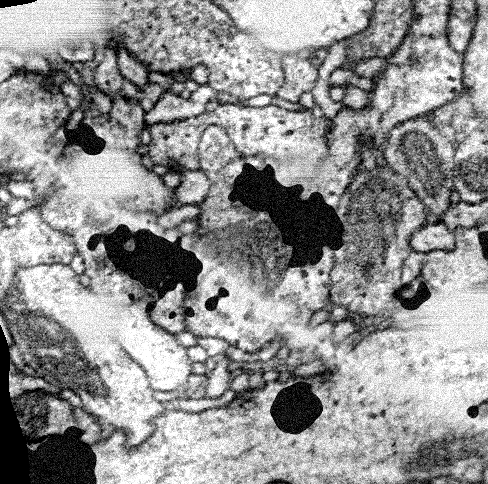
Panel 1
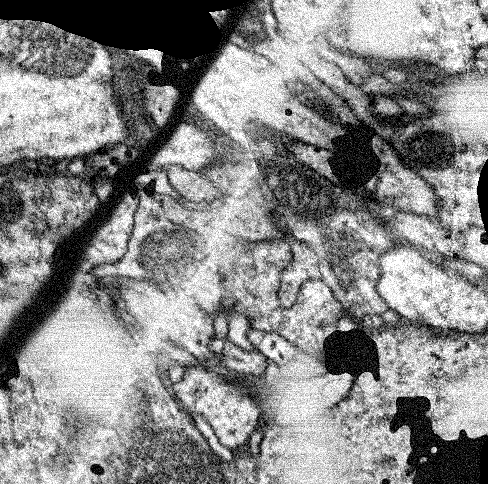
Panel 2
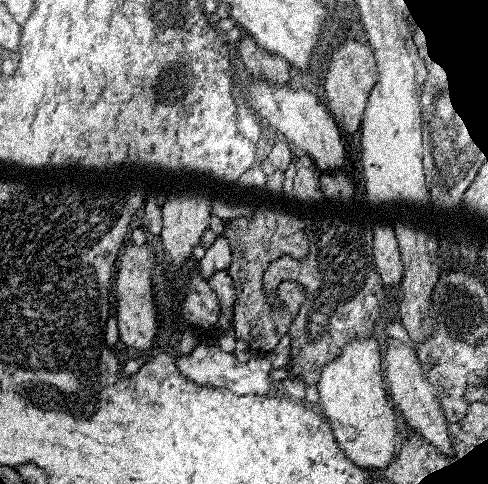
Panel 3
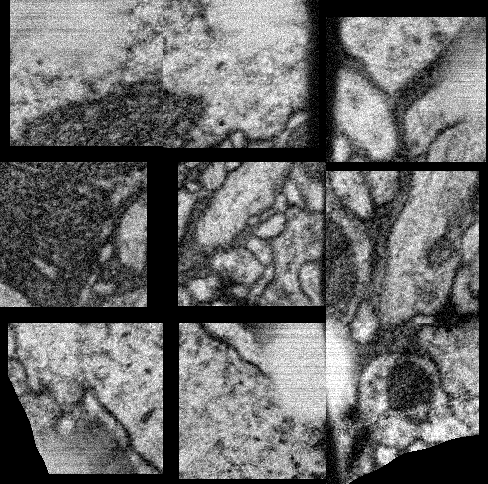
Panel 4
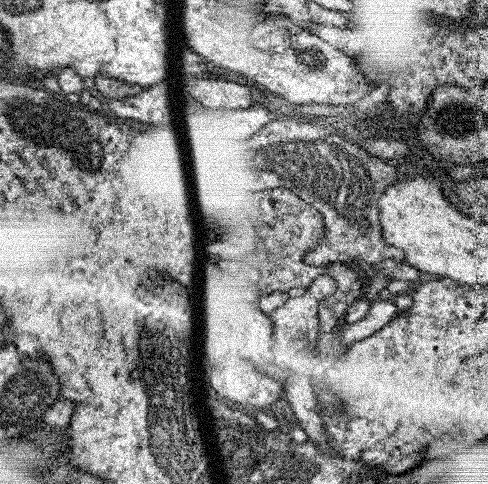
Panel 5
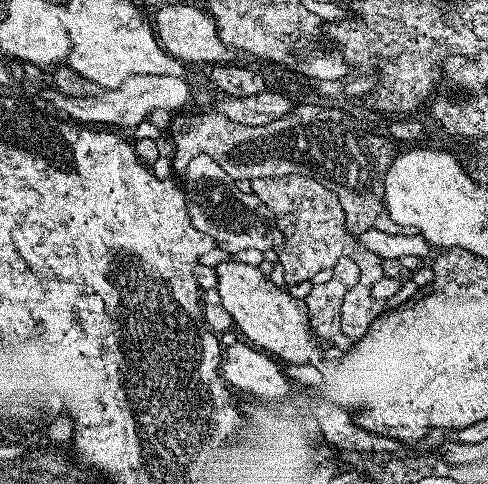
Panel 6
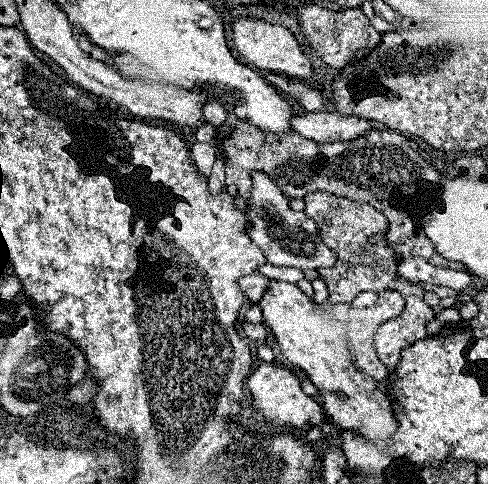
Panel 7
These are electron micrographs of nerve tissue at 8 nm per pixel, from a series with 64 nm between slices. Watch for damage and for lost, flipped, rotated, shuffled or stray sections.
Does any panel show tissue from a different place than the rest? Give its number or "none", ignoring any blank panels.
1

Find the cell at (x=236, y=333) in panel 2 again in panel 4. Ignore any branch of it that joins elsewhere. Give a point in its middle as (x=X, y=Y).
(x=268, y=229)

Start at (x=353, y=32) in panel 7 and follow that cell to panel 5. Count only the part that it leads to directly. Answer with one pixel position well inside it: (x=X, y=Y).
(x=294, y=64)

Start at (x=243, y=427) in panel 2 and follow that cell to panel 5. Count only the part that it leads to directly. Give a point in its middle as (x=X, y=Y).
(x=240, y=384)

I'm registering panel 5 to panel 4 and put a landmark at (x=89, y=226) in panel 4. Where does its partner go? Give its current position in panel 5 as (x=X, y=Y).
(x=227, y=423)

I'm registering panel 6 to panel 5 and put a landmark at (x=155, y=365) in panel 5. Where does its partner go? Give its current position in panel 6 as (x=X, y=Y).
(x=138, y=385)

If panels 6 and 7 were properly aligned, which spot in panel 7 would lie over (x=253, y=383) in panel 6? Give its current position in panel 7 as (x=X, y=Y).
(x=280, y=397)

